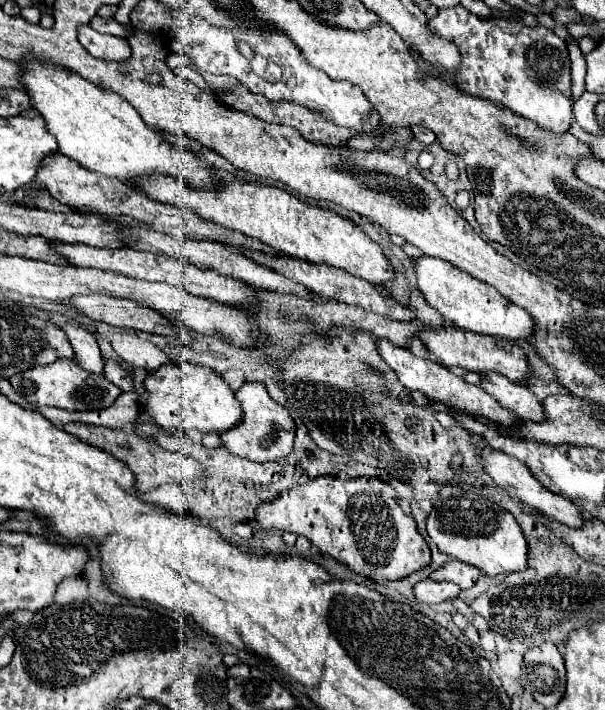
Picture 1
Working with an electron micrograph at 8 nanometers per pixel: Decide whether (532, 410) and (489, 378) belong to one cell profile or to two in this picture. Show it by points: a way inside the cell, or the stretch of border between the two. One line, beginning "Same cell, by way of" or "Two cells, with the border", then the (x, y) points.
Same cell, by way of (524, 399), (502, 384)

